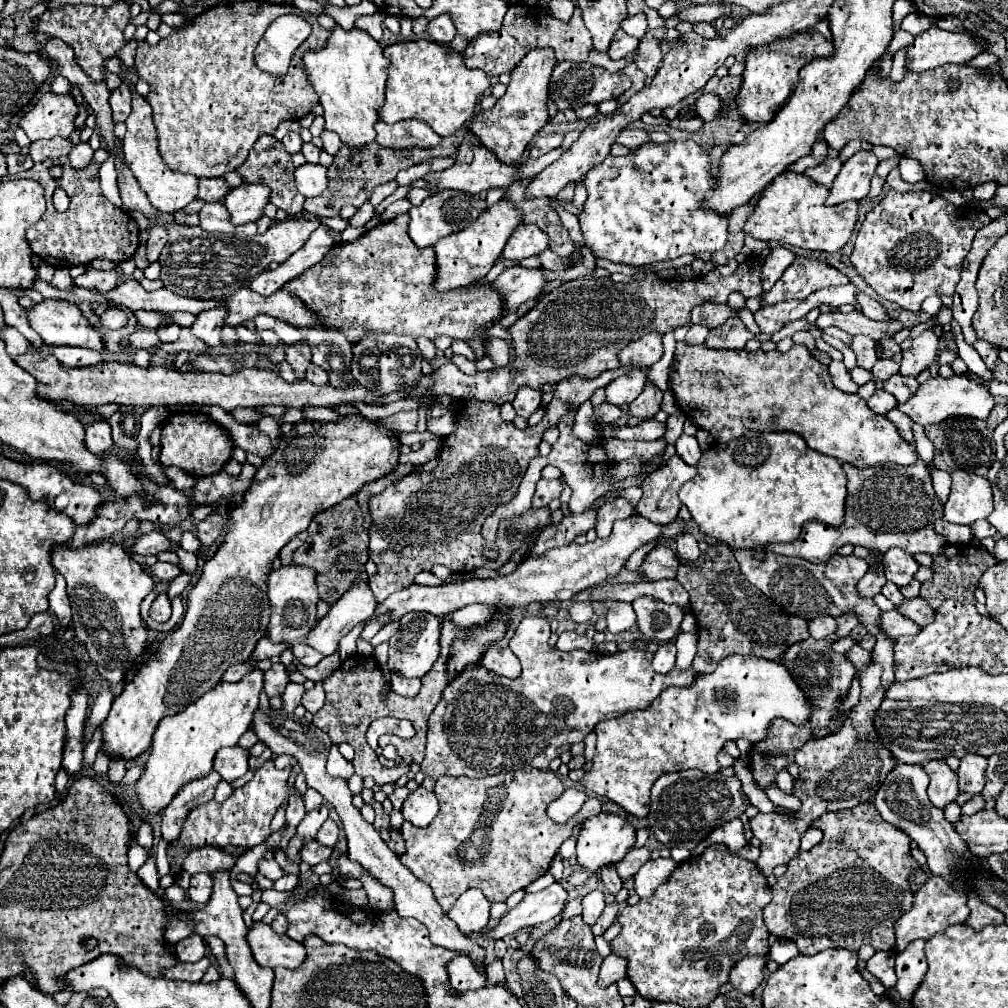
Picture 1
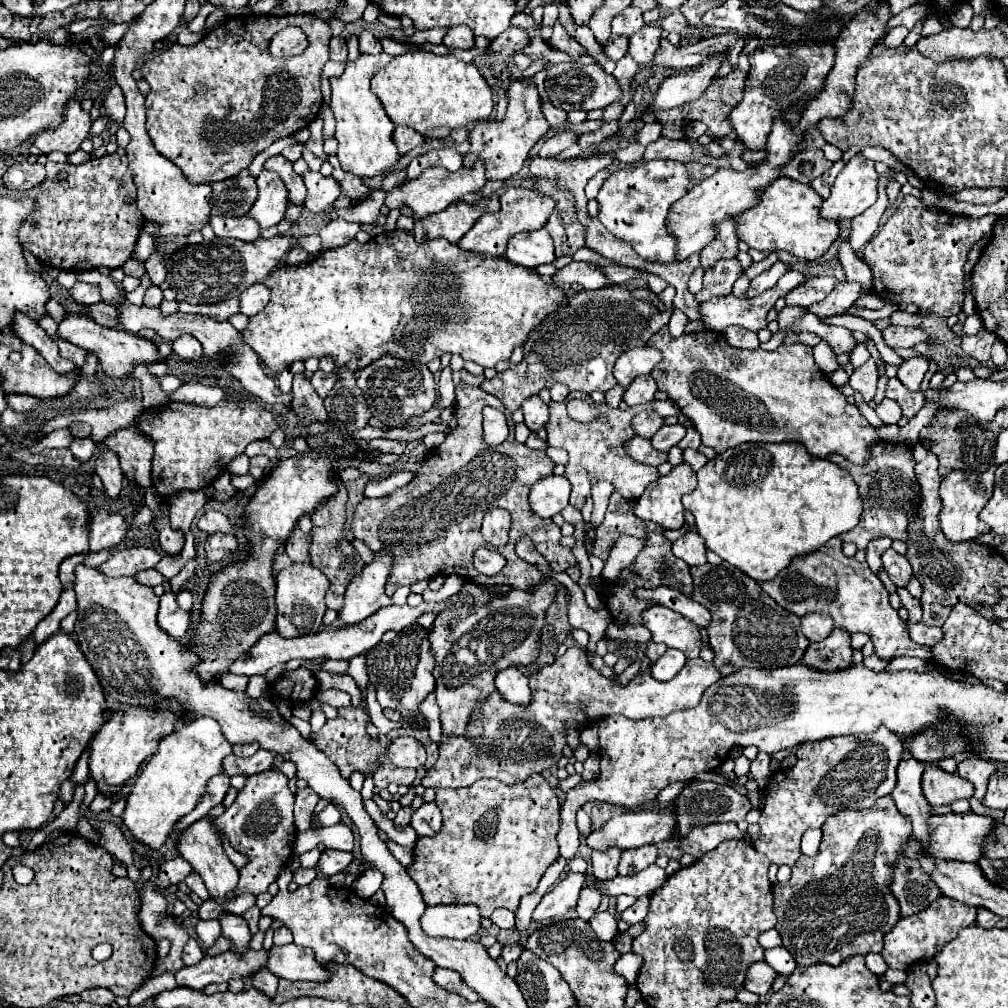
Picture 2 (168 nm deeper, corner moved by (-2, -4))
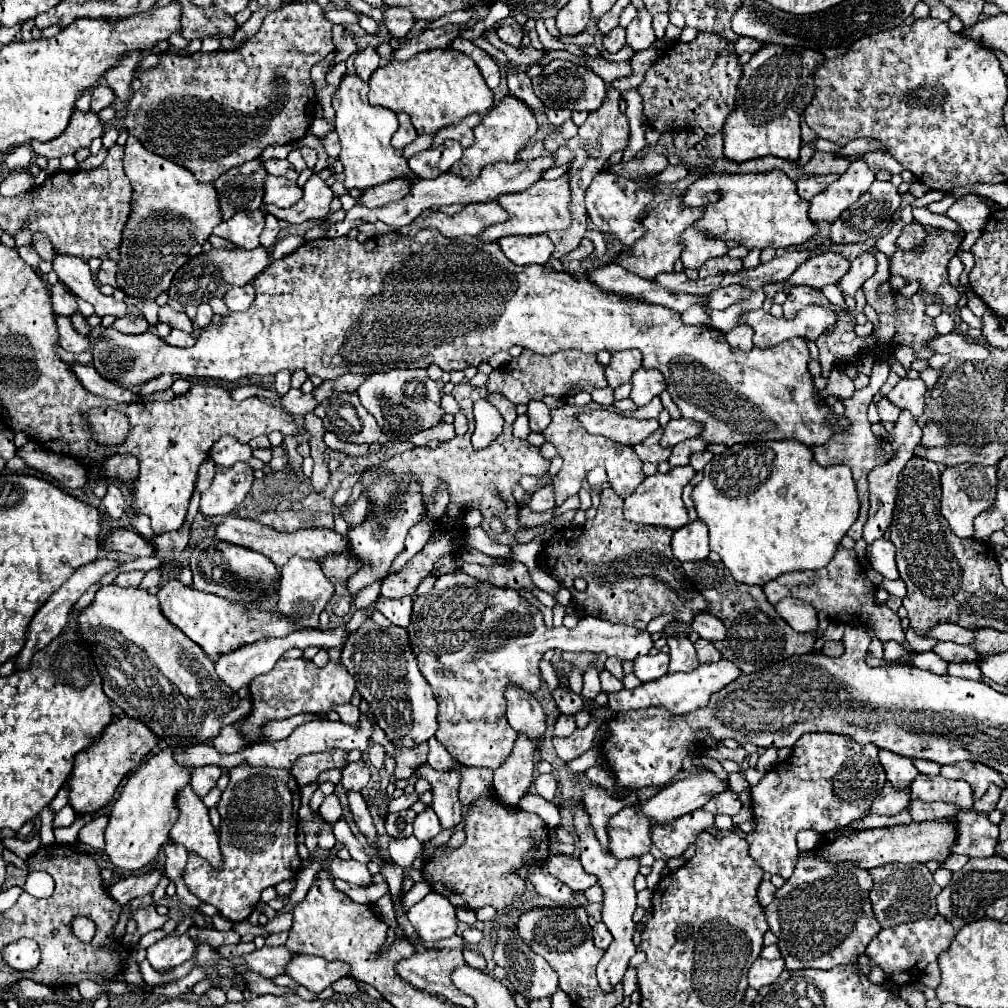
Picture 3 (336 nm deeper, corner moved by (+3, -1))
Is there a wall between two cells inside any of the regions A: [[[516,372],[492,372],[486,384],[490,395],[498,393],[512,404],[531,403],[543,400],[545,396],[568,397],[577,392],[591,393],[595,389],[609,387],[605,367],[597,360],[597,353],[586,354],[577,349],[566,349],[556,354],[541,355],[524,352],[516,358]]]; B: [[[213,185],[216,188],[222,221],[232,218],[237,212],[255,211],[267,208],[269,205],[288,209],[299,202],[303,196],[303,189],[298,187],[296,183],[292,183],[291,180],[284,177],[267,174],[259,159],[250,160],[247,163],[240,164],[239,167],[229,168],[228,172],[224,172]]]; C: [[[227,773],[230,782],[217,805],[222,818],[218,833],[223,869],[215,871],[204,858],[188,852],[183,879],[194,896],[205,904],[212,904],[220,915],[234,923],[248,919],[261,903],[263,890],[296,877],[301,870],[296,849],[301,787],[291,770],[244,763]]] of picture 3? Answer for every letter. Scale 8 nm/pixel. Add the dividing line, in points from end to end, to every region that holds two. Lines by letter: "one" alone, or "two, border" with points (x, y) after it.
A: one
B: two, border (266, 173), (262, 183), (262, 207)
C: one

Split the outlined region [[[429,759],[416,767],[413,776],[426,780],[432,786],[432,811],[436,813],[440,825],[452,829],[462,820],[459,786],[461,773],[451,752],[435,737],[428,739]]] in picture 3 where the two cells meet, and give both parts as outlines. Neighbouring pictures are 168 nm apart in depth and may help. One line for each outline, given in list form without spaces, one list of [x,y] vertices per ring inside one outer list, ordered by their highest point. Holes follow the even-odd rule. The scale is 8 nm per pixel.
[[[435,737],[428,739],[429,759],[427,764],[434,769],[449,770],[455,767],[456,761],[447,751],[446,747],[441,742],[438,742]]]
[[[427,763],[416,767],[413,776],[426,780],[432,786],[432,811],[436,813],[440,825],[452,829],[462,820],[459,786],[461,773],[459,764],[449,770],[434,769]]]

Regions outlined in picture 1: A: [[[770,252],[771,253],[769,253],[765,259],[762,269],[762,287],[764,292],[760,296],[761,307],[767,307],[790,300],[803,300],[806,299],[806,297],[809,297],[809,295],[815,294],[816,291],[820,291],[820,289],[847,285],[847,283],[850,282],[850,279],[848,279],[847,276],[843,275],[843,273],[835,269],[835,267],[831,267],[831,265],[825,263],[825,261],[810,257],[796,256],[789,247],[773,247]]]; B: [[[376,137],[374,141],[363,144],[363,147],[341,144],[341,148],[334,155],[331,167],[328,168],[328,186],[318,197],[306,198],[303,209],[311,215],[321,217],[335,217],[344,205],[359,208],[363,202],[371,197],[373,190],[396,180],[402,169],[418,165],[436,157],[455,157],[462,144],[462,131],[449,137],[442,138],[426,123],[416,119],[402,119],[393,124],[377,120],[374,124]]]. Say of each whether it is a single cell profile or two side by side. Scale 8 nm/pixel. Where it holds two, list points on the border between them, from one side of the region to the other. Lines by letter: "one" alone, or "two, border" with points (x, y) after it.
A: two, border (796, 256), (772, 286), (764, 291)
B: two, border (442, 138), (438, 144), (430, 148), (407, 150), (387, 148), (373, 141)

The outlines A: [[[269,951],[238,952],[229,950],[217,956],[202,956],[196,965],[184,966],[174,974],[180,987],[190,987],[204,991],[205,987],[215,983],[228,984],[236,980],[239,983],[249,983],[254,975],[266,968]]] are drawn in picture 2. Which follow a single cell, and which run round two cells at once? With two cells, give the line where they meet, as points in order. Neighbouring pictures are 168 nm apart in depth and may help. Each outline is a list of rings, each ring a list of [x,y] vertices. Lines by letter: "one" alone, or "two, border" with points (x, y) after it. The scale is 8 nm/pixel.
A: one

